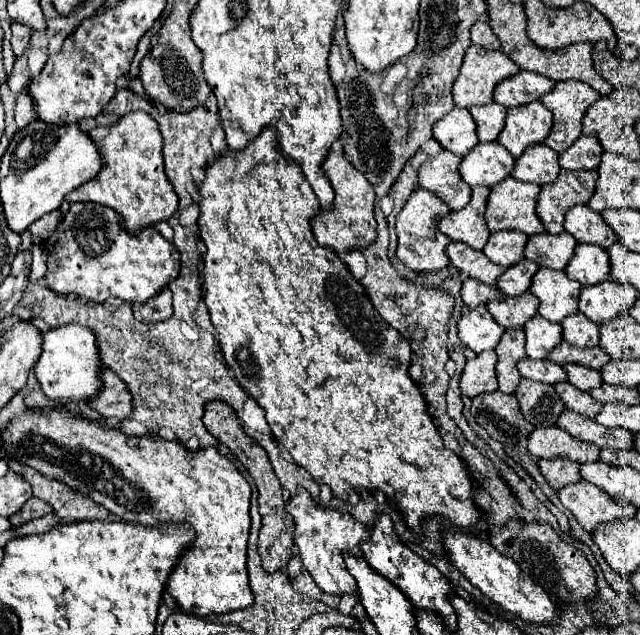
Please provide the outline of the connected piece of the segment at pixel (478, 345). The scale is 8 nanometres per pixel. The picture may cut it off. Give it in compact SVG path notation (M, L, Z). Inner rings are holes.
M484 304L474 310L468 310L458 322L458 338L476 354L486 350L496 350L504 328L496 324L492 314Z

